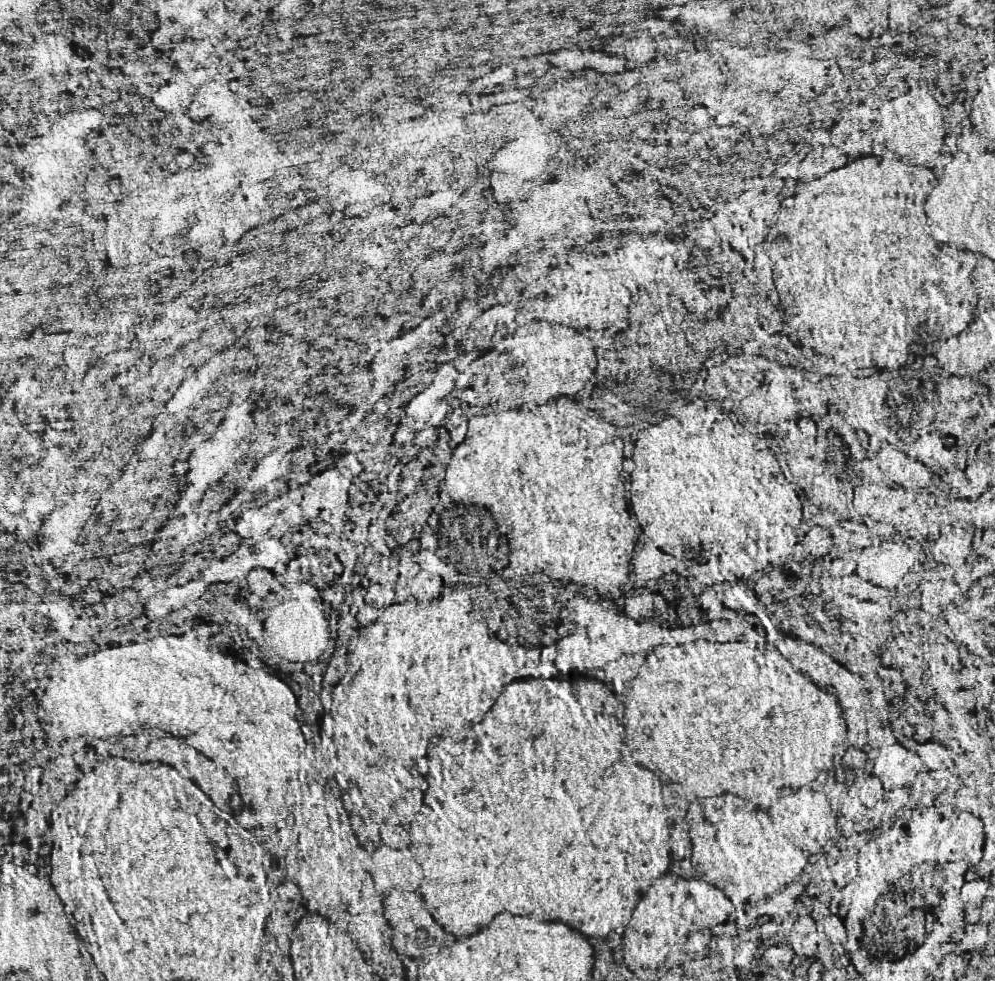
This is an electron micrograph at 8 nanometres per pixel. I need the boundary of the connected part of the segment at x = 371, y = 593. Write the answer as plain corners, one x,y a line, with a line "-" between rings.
369,583
365,589
365,601
383,609
395,601
395,585
391,583

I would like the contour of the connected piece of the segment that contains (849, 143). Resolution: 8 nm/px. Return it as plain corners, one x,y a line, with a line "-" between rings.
853,131
853,133
849,133
849,135
845,137
843,149
845,149
845,153
847,153
849,159
859,157
859,155
869,155
871,149
873,149
873,141
871,141
871,137
869,137
867,133
863,133
863,131

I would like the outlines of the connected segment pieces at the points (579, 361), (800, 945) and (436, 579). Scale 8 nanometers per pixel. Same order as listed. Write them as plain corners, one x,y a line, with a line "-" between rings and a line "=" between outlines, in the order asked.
533,320
501,341
501,349
491,349
477,359
477,377
473,385
481,387
479,401
501,407
521,403
547,403
557,397
569,397
583,389
595,373
595,349
591,341
565,325
=
799,915
789,931
789,945
799,957
815,957
821,943
821,931
809,915
=
421,569
409,583
407,583
411,595
417,599
417,601
423,601
423,603
429,603
433,599
437,599
443,591
443,579
439,575
433,575
425,569

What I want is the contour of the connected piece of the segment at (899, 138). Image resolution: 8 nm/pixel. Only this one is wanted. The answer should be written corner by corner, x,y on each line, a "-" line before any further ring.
921,87
907,89
905,93
885,101
877,109
875,129
883,135
885,147
911,163
927,163
935,159
943,147
945,137
945,105
935,101
935,97

